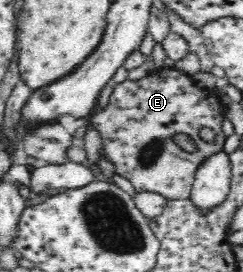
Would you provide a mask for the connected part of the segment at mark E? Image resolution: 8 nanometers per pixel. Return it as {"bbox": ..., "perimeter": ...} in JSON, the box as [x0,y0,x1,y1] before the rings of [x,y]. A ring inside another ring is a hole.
{"bbox":[89,68,227,201],"perimeter":[[[161,68],[154,70],[141,78],[130,79],[117,83],[112,90],[110,99],[104,107],[96,105],[89,116],[89,129],[97,132],[100,137],[100,149],[98,159],[110,161],[116,174],[127,179],[136,192],[150,191],[166,197],[169,201],[179,198],[189,198],[195,179],[196,169],[205,157],[216,150],[223,149],[227,139],[224,134],[222,121],[225,118],[226,107],[217,95],[215,89],[204,89],[194,84],[191,76],[173,68]],[[200,129],[212,129],[214,141],[204,141],[200,137]],[[176,135],[188,135],[197,148],[195,152],[184,151],[174,137]]]}

